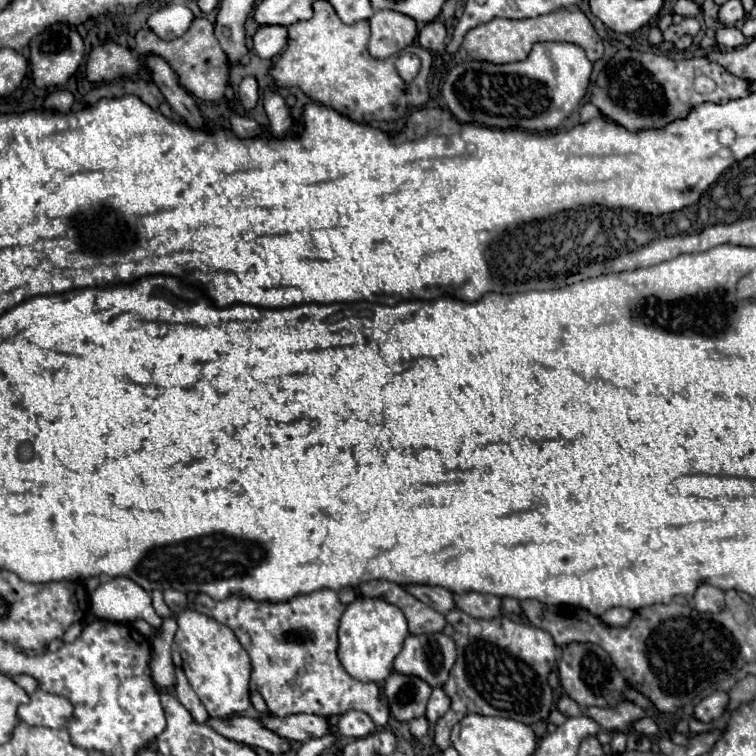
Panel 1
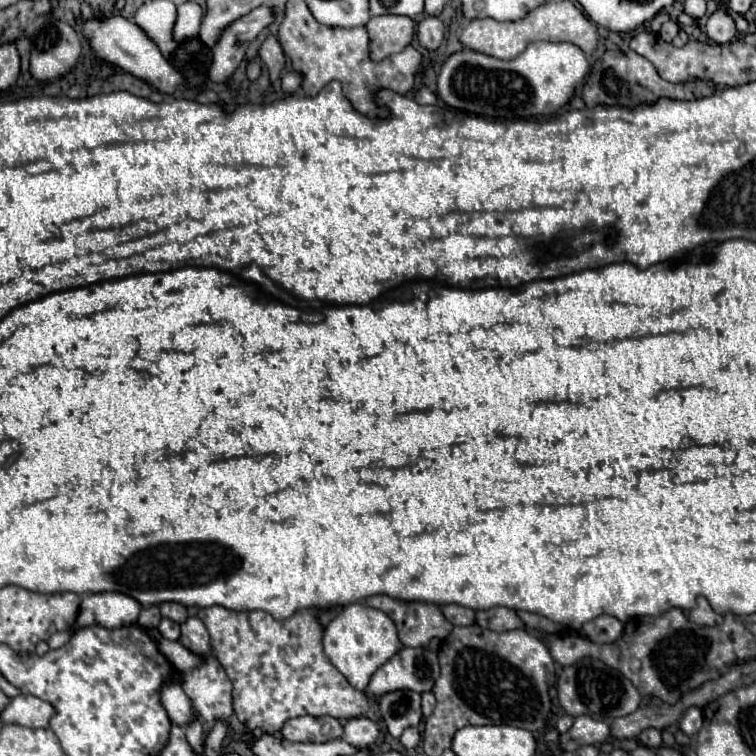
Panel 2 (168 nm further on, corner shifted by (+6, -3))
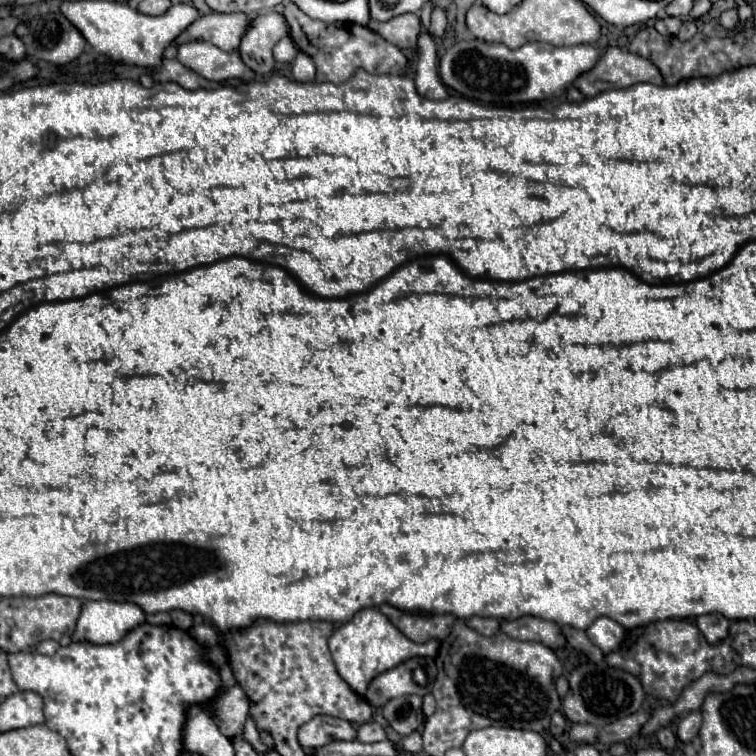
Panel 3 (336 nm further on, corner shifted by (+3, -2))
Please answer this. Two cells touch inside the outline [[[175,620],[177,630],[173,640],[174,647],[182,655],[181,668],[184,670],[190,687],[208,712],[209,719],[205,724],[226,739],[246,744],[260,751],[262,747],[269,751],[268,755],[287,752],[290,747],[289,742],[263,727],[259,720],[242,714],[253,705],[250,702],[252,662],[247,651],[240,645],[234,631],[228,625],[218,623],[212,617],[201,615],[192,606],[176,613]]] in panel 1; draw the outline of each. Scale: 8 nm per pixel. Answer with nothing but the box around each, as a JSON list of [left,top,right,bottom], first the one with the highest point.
[[173,606,253,718],[206,714,290,755]]

